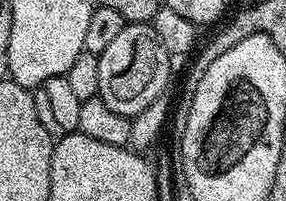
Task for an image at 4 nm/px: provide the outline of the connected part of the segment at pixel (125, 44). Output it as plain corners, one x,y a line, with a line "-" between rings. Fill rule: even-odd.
125,23
124,29
112,40
111,46
106,46
98,56
98,90
102,102
129,118
136,116
150,102
161,99
165,95
164,87
172,76
173,57
168,55
166,46
158,42
158,34
151,23

